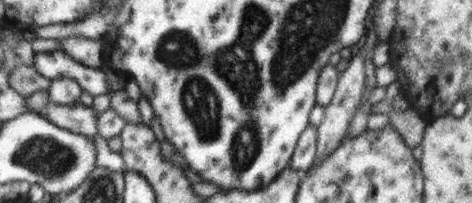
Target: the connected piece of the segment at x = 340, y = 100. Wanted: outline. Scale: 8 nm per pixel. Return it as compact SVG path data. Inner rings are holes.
M356 51L348 61L349 66L341 72L341 76L339 76L334 93L332 94L332 98L330 99L329 104L324 107L323 117L316 129L317 138L315 158L313 158L313 163L310 165L311 168L313 165L321 163L321 159L325 159L327 155L332 155L335 151L335 147L339 145L339 141L345 137L351 117L353 117L353 114L359 108L359 101L362 98L364 88L364 57L359 51Z

